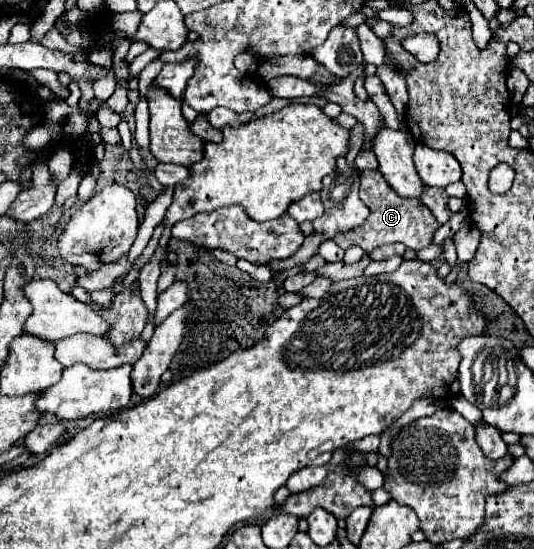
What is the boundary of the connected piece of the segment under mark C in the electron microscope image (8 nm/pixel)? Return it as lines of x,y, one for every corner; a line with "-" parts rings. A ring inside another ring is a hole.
361,171
359,177
361,177
359,195
361,195
361,201
369,207
371,215
367,217
367,221
361,227
335,237
335,243
341,249
349,249
349,247
357,245
365,253
369,253
379,245
397,243
397,241
413,251
419,251
419,249
431,245
431,237
439,229
439,223
421,201
405,201
405,197
397,197
393,187
383,179
383,175
379,171

